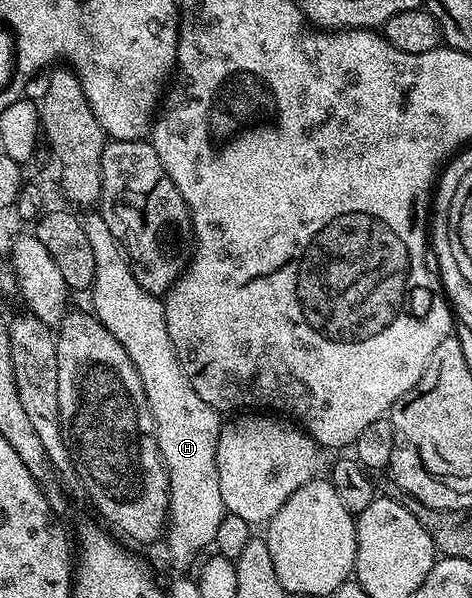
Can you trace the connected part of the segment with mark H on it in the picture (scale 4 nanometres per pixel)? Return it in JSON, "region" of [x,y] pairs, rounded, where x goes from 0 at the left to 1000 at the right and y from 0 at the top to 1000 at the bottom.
{"region":[[[191,356],[199,360],[180,361],[174,366],[178,376],[178,390],[186,390],[186,405],[195,410],[195,425],[203,436],[203,463],[195,482],[195,495],[199,493],[197,525],[206,527],[208,535],[220,543],[220,550],[229,550],[229,557],[237,557],[237,564],[246,564],[246,570],[254,570],[254,577],[263,577],[263,590],[271,590],[271,597],[280,597],[280,610],[288,610],[288,624],[297,624],[297,644],[305,644],[305,664],[314,664],[314,684],[326,692],[326,722],[335,732],[335,749],[339,751],[339,764],[352,779],[356,791],[356,804],[360,806],[360,851],[356,856],[356,880],[347,888],[347,910],[352,908],[352,921],[360,926],[360,941],[371,948],[371,957],[386,958],[396,952],[409,950],[415,936],[430,926],[426,925],[434,915],[443,916],[458,898],[458,885],[466,878],[470,866],[481,861],[481,851],[475,838],[466,831],[466,798],[458,791],[458,744],[462,742],[462,727],[470,721],[472,702],[466,699],[464,689],[451,681],[443,681],[424,664],[424,657],[415,657],[415,651],[407,651],[407,644],[398,637],[398,630],[390,624],[390,617],[381,610],[381,604],[373,597],[373,584],[364,564],[356,564],[356,543],[352,542],[352,510],[337,495],[314,490],[297,477],[297,470],[288,470],[288,463],[275,448],[275,436],[267,431],[267,423],[258,411],[250,408],[250,400],[237,396],[237,383],[229,383],[229,376],[216,368],[214,358]]]}

